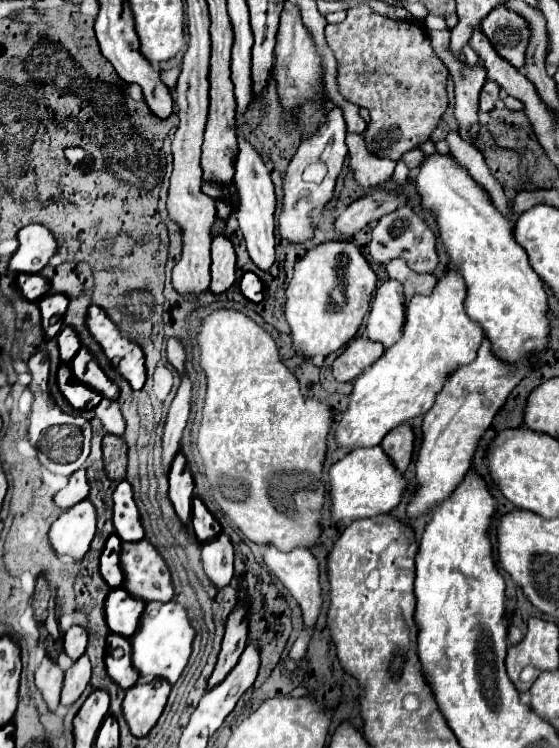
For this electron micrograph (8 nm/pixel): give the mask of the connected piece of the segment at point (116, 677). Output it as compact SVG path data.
M123 638L123 648L111 646L111 642L109 642L109 654L105 656L105 668L107 668L109 678L123 690L131 688L139 680L139 674L131 664L129 640Z

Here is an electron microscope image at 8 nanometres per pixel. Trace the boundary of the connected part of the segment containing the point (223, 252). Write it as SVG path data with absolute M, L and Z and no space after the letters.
M215 234L213 236L213 246L211 246L211 290L215 294L227 290L233 280L235 280L235 264L237 264L237 254L233 250L233 242L225 234Z

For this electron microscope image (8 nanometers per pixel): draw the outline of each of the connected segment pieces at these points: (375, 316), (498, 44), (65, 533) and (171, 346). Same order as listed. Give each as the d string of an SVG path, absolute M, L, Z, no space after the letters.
M387 280L375 292L365 326L367 338L373 342L381 342L385 348L393 346L403 334L403 318L405 318L403 286L397 280Z
M497 6L483 18L481 30L507 62L511 62L515 68L523 66L529 28L519 14L505 6Z
M81 500L65 510L49 528L51 550L73 562L83 560L95 536L95 508L89 500Z
M169 338L167 340L167 360L179 370L183 372L183 362L185 362L185 350L181 346L181 342L177 338Z

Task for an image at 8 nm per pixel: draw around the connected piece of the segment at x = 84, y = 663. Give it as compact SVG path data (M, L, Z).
M83 654L73 666L65 672L65 682L63 682L63 692L61 692L61 704L71 706L87 688L91 678L91 662Z

